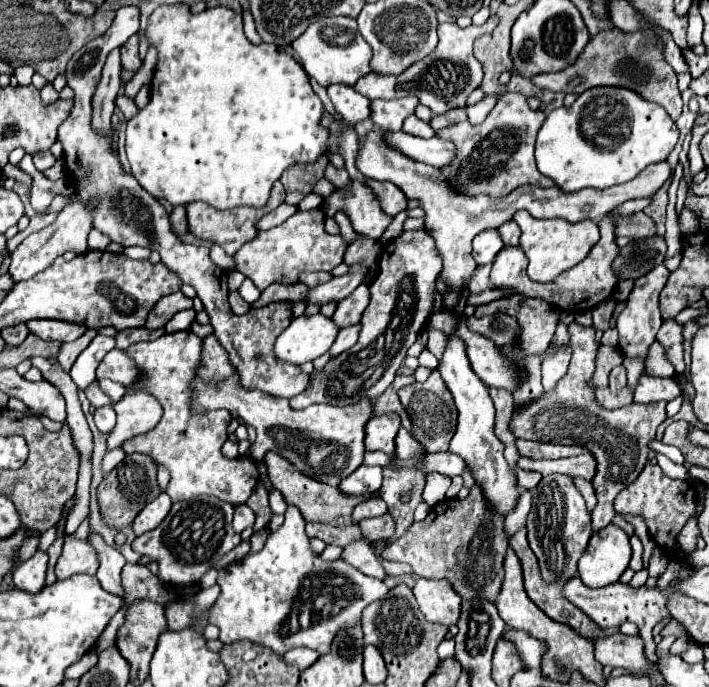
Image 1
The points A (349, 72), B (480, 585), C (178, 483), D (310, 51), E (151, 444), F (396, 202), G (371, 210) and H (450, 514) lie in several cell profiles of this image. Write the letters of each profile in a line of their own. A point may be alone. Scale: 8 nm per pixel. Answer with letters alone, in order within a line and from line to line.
A D
B H
C E
F
G

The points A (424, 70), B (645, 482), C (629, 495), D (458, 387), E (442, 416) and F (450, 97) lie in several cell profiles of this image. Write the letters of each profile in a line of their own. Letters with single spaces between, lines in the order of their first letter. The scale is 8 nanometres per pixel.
A F
B C
D
E

